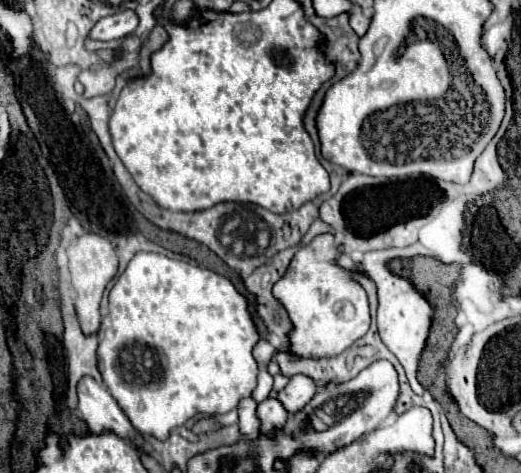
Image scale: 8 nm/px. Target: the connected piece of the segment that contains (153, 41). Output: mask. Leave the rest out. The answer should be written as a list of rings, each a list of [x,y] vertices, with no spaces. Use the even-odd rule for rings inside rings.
[[[156,26],[156,28],[150,32],[148,40],[142,44],[142,48],[140,48],[140,70],[142,70],[144,76],[150,74],[150,56],[152,56],[156,50],[160,50],[166,42],[168,42],[168,32],[164,30],[164,26]]]

